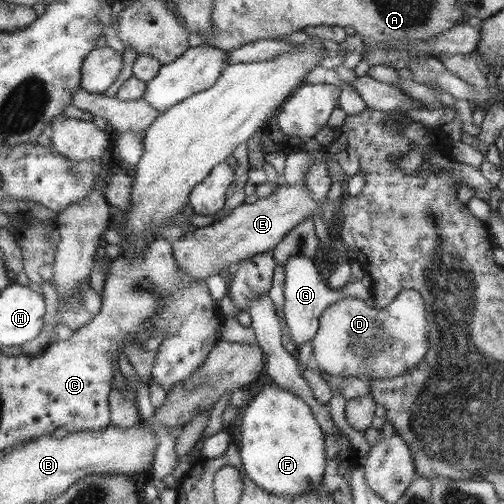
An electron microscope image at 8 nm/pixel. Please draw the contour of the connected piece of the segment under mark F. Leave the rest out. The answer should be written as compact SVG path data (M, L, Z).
M275 384L262 386L247 404L241 424L240 460L244 472L261 490L291 500L322 486L325 470L323 431L310 408L295 394Z

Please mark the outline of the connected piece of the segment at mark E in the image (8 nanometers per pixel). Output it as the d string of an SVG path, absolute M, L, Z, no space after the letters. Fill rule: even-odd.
M275 184L275 190L266 197L258 198L250 204L243 202L235 206L227 215L223 215L210 225L196 228L193 235L182 236L179 241L174 242L172 248L182 270L196 282L203 282L206 277L230 271L241 260L273 249L281 243L284 235L290 232L295 224L310 220L313 214L321 216L329 235L337 210L336 202L327 202L327 199L323 200L322 204L317 204L305 184Z

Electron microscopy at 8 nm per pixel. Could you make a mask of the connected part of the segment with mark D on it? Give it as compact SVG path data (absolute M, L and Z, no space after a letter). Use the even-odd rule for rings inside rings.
M401 289L385 308L373 308L370 301L359 298L342 298L329 304L321 312L315 336L310 340L316 370L366 382L400 376L412 370L427 352L427 318L420 293L413 289Z

